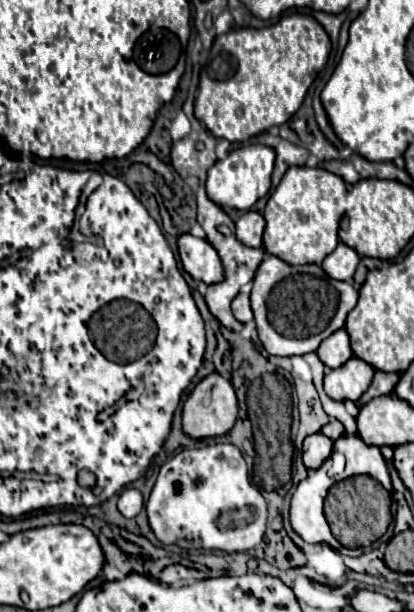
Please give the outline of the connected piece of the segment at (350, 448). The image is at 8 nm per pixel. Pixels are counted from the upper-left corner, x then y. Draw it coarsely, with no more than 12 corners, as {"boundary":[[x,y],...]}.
{"boundary":[[342,435],[334,449],[348,459],[344,477],[370,475],[392,491],[378,447]]}

